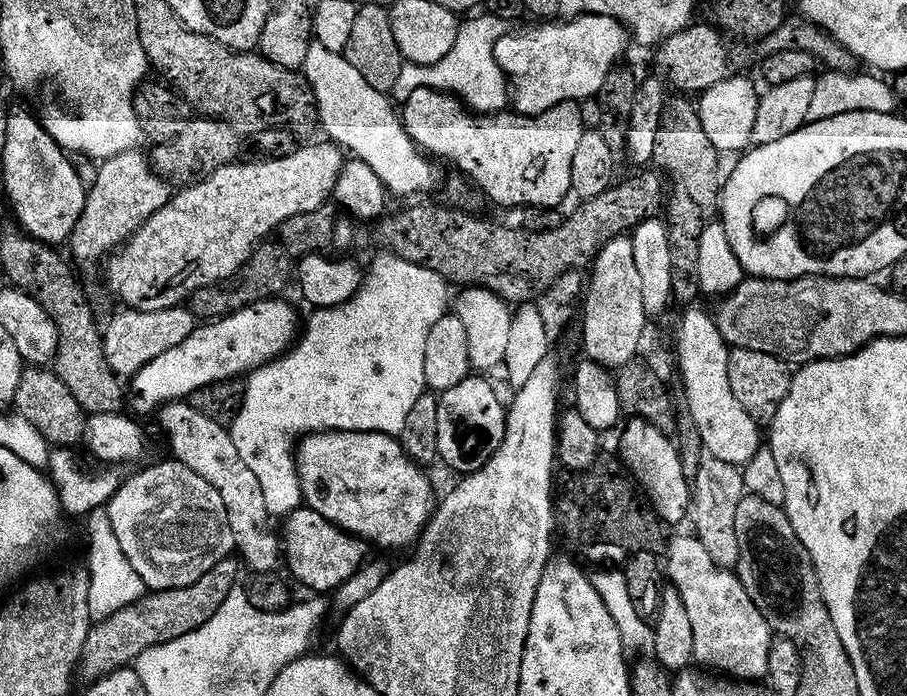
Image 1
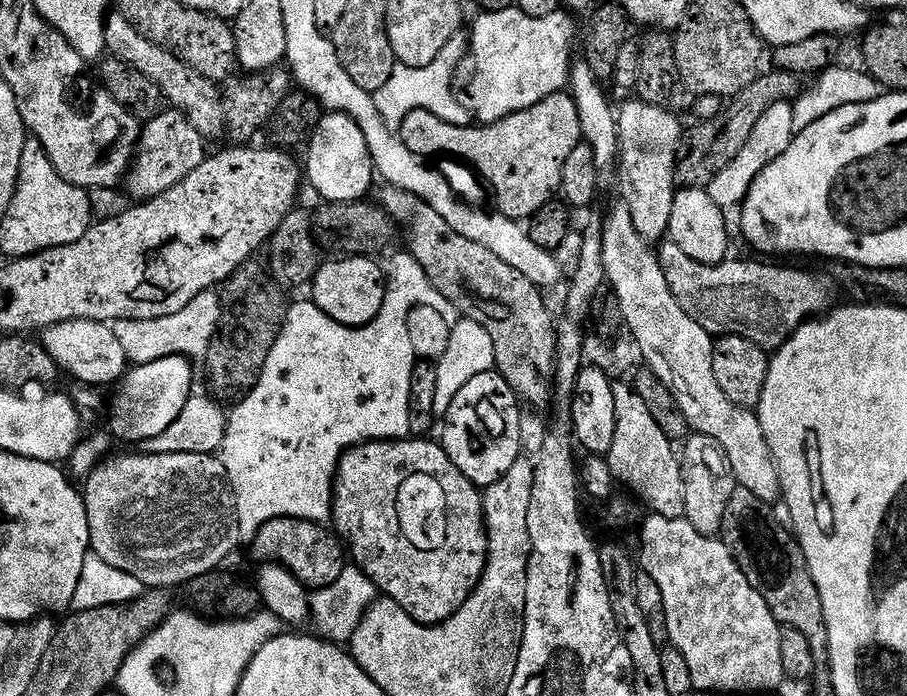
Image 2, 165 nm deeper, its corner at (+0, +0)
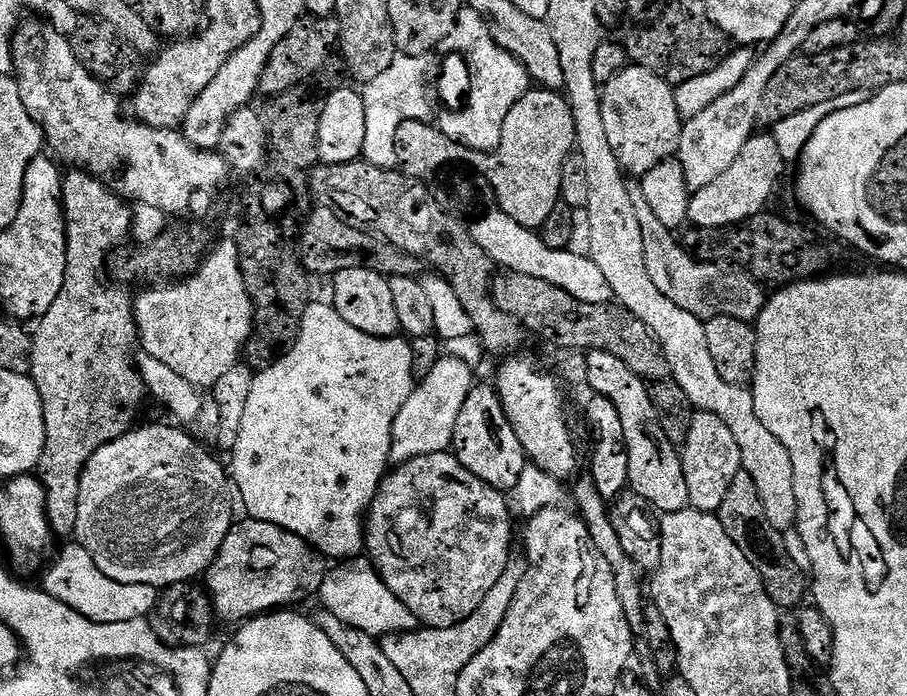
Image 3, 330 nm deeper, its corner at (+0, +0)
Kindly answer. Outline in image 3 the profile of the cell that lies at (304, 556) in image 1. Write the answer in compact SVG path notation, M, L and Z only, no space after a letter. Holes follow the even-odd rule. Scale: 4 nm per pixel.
M244 518L244 521L233 523L232 528L226 534L226 538L222 542L222 546L218 550L218 554L214 558L211 568L208 569L206 573L206 579L208 579L208 584L206 583L207 591L210 593L210 599L212 601L212 606L217 617L220 616L228 624L236 624L235 626L243 625L245 622L261 615L261 614L271 614L277 610L287 609L289 606L296 606L292 604L300 604L303 600L308 600L316 591L323 589L326 584L326 565L325 557L321 556L319 552L316 551L312 545L308 544L302 538L298 538L294 534L290 534L290 530L282 530L282 526L274 526L270 522L262 522L261 520L253 520L251 518Z

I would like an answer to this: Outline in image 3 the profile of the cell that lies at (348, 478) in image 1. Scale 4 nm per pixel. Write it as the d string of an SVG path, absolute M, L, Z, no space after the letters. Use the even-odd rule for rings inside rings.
M451 451L426 454L413 460L407 460L405 464L396 464L385 475L379 490L376 492L376 497L372 499L372 504L366 513L366 523L364 525L366 556L367 559L372 561L372 567L386 582L388 589L416 615L417 621L421 625L429 628L453 628L455 624L461 624L467 616L474 614L474 610L478 610L482 598L486 598L486 594L490 594L494 582L498 582L498 578L502 578L502 570L506 570L508 557L513 555L514 552L514 548L512 548L513 513L510 511L509 501L507 504L504 500L507 500L505 493L496 488L488 487L474 474L467 472Z

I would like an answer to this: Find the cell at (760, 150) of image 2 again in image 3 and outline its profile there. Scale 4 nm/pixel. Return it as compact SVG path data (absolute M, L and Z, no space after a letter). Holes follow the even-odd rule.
M754 134L742 146L742 154L710 186L702 186L691 193L688 219L697 229L725 228L759 216L769 207L768 199L776 188L776 179L783 174L786 162L778 154L778 144L770 134Z

